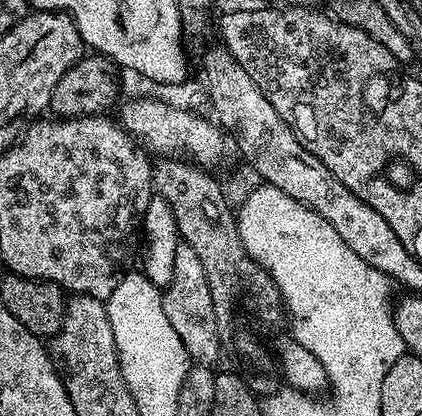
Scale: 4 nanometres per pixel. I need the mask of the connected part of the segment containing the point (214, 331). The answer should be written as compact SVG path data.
M184 242L178 243L175 250L175 274L173 280L161 293L163 314L171 321L175 334L187 350L190 361L201 366L213 366L217 359L222 359L223 349L219 338L219 326L215 322L215 306L211 302L211 286L207 286L207 274L203 274L203 262L199 262L199 254L191 250Z

